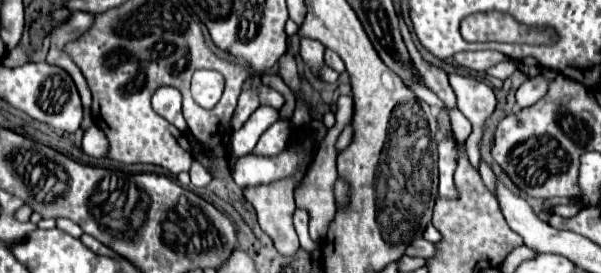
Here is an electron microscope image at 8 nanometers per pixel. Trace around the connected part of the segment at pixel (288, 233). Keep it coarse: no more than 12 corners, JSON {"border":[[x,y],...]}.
{"border":[[304,172],[247,188],[261,230],[283,256],[300,248],[293,186]]}

